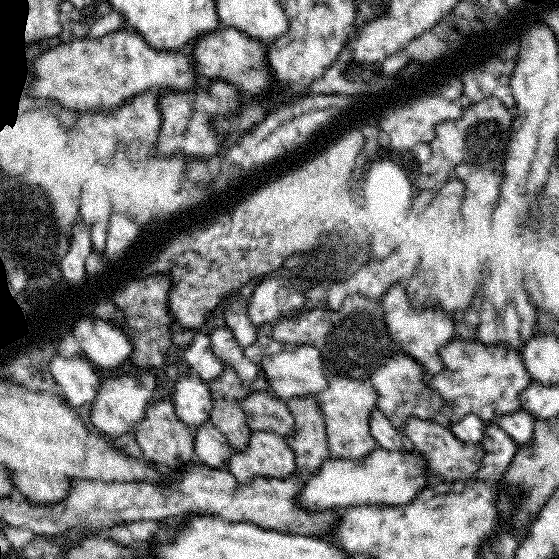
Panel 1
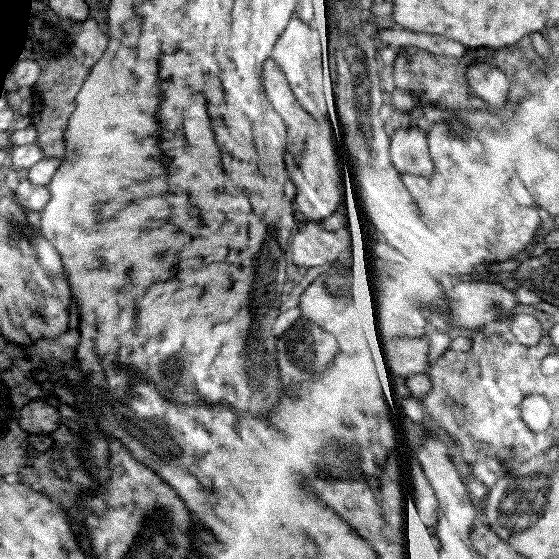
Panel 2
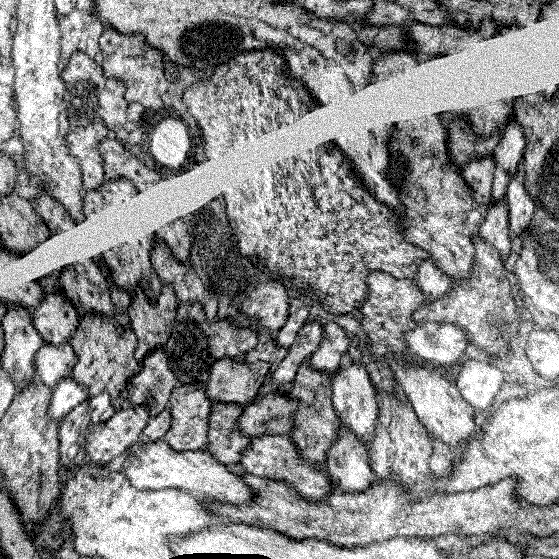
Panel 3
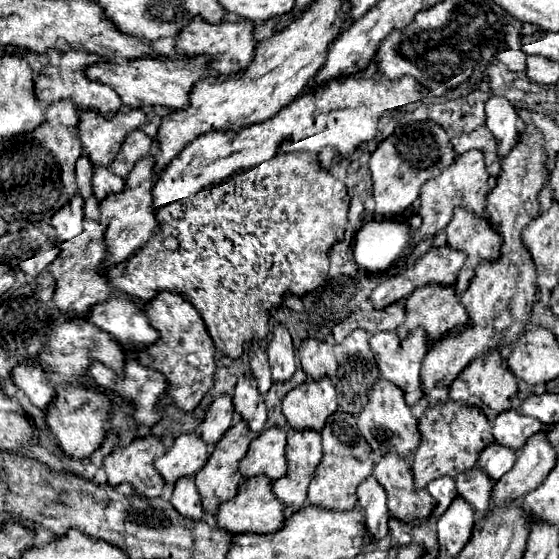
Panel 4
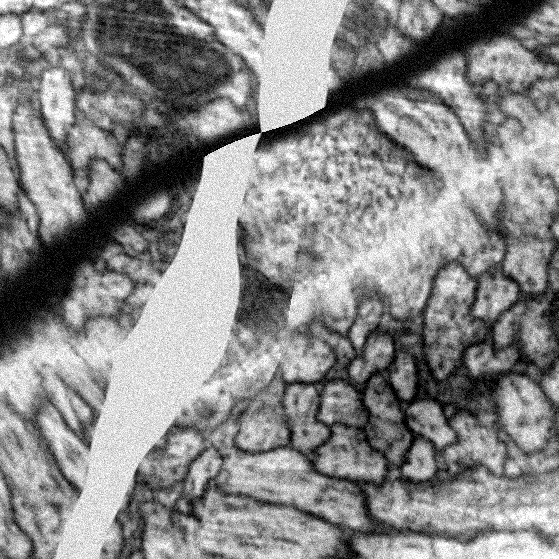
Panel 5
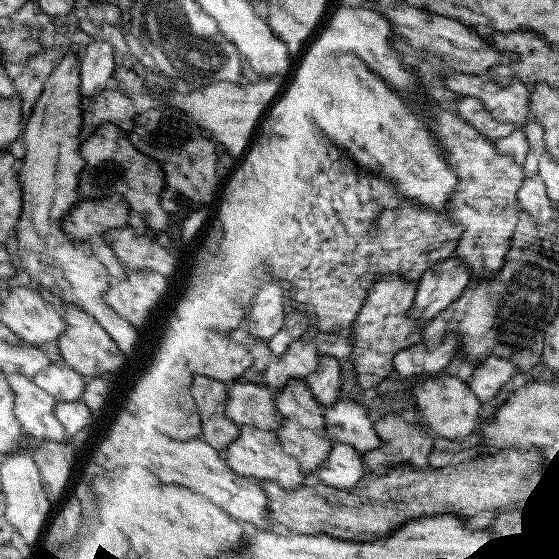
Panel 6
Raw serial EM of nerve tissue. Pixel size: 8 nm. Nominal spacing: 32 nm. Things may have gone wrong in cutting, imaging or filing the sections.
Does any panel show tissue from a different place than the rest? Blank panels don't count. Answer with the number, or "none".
2

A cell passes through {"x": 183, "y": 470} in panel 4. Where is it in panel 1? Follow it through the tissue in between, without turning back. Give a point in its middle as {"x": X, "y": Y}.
{"x": 192, "y": 403}

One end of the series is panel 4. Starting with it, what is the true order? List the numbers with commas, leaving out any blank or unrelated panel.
4, 5, 6, 3, 1

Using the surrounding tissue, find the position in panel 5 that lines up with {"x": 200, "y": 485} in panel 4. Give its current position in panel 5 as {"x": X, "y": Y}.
{"x": 405, "y": 444}

